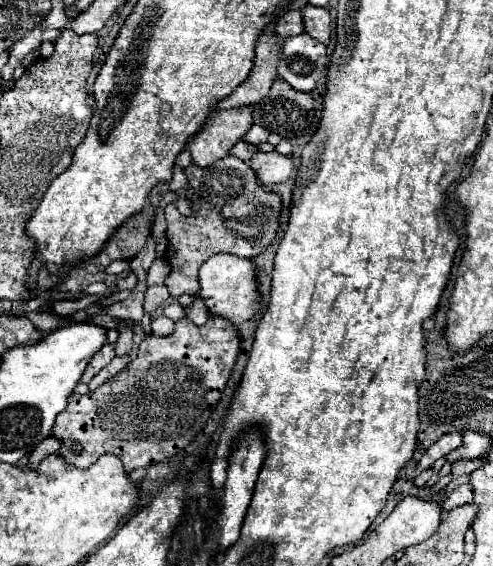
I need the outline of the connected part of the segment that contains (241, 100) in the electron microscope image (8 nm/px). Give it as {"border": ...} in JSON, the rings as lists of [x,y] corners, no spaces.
{"border":[[[261,34],[255,46],[255,64],[249,78],[227,98],[217,102],[215,110],[233,106],[251,106],[265,98],[273,80],[277,80],[277,56],[281,56],[281,38],[275,34]]]}

